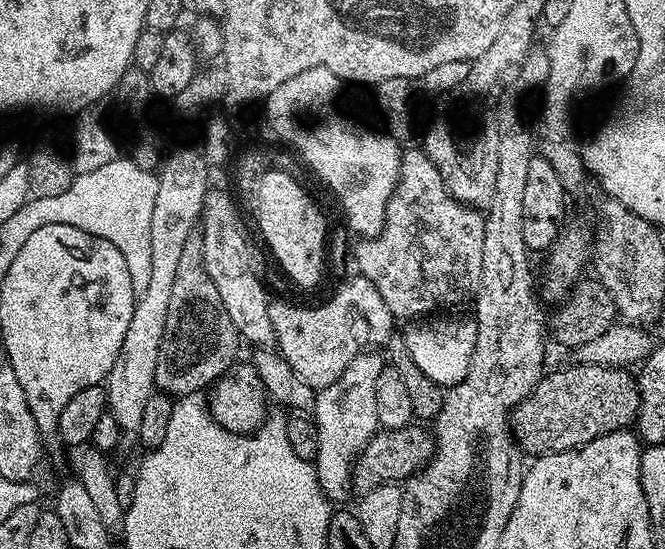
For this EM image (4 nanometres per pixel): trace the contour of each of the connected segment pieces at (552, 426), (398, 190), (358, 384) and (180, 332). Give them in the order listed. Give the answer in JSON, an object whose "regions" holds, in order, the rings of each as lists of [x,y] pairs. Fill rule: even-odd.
{"regions":[[[[575,362],[569,368],[557,367],[541,376],[538,386],[510,413],[512,430],[521,452],[529,457],[547,456],[549,452],[565,452],[586,446],[594,438],[602,438],[611,432],[623,432],[637,423],[640,415],[640,386],[635,375],[627,367],[612,367]]],[[[419,147],[409,152],[407,149],[400,157],[400,179],[384,211],[384,227],[375,238],[360,238],[357,244],[355,241],[355,271],[374,284],[393,317],[424,318],[435,313],[435,308],[448,308],[475,297],[482,278],[483,237],[484,216],[450,195],[440,169],[425,152]]],[[[365,350],[346,366],[346,370],[330,386],[316,393],[314,419],[318,426],[318,454],[314,461],[320,489],[329,501],[344,500],[352,492],[352,467],[362,450],[381,427],[377,413],[377,381],[386,367],[379,351]]],[[[194,234],[186,238],[186,246],[182,246],[178,271],[174,274],[174,286],[170,290],[170,310],[166,310],[166,330],[162,334],[162,346],[158,350],[156,388],[161,393],[179,398],[199,393],[204,390],[200,388],[207,389],[214,385],[237,363],[236,340],[238,341],[238,333],[234,322],[230,322],[230,314],[226,314],[226,306],[222,306],[222,297],[218,295],[218,286],[214,286],[214,278],[210,278],[206,272],[202,235]]]]}

